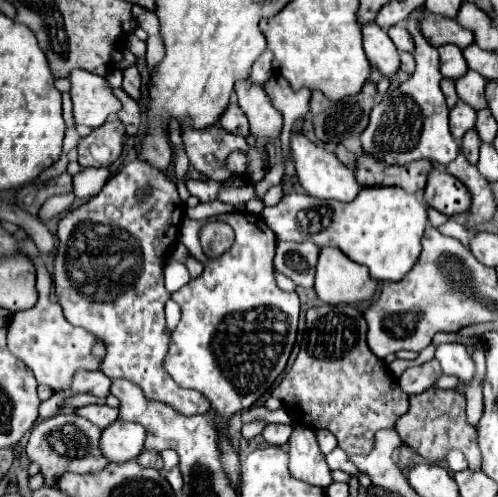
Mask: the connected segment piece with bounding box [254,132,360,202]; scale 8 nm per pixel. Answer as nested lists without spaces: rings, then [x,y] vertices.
[[[292,132],[290,136],[290,156],[282,156],[282,160],[278,164],[274,164],[268,174],[264,176],[264,180],[260,180],[254,188],[256,188],[256,194],[262,196],[270,186],[274,184],[280,184],[280,178],[284,176],[284,164],[286,162],[294,162],[294,168],[296,168],[296,176],[298,176],[298,182],[300,186],[314,198],[320,198],[320,200],[340,200],[340,202],[350,202],[352,198],[356,198],[356,194],[360,192],[360,184],[356,182],[354,178],[354,172],[350,168],[346,168],[332,152],[328,152],[326,148],[322,146],[316,146],[312,144],[304,134],[298,134],[298,132]]]

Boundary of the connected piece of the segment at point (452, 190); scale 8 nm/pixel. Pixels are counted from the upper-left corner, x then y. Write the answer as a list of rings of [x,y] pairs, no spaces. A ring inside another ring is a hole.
[[[434,168],[430,172],[424,188],[424,198],[428,206],[436,208],[446,216],[466,212],[470,204],[470,196],[464,184],[456,180],[452,174],[448,174],[444,168]]]

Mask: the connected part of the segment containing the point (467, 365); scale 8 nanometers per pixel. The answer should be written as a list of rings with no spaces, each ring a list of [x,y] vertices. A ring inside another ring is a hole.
[[[440,344],[436,348],[436,360],[440,362],[444,374],[452,374],[460,380],[458,390],[464,390],[464,386],[476,376],[476,366],[462,344]]]

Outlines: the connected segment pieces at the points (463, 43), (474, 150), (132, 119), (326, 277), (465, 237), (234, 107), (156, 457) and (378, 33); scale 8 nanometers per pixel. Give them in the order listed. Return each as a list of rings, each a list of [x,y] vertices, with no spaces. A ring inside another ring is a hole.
[[[424,12],[424,18],[420,22],[420,32],[432,46],[442,44],[456,44],[458,48],[466,48],[474,42],[474,36],[470,30],[462,28],[454,18],[440,16],[434,12]]]
[[[474,128],[464,134],[464,138],[462,138],[462,152],[464,152],[464,156],[468,158],[470,164],[478,162],[478,148],[480,148],[480,144],[482,144],[480,136],[478,136],[478,132]]]
[[[116,88],[114,92],[116,92],[116,98],[122,102],[122,110],[118,112],[118,118],[126,126],[126,134],[136,136],[140,130],[140,106],[124,90]]]
[[[322,246],[320,256],[318,256],[318,264],[316,264],[314,288],[316,288],[316,294],[318,294],[318,298],[322,302],[328,302],[328,304],[352,304],[352,302],[372,298],[372,294],[376,290],[376,280],[370,278],[366,266],[352,262],[340,248]]]
[[[448,220],[444,226],[438,228],[442,234],[448,234],[448,236],[454,236],[456,240],[462,240],[462,244],[468,248],[468,242],[470,242],[470,234],[464,230],[462,224],[456,224],[454,220]]]
[[[234,96],[230,98],[228,108],[226,108],[224,114],[220,116],[220,126],[226,128],[228,132],[236,132],[236,134],[240,134],[240,136],[246,136],[246,134],[250,132],[248,120],[244,118],[244,112],[238,108],[238,102],[236,102]]]
[[[144,450],[144,452],[138,456],[138,462],[144,464],[144,466],[152,466],[152,468],[162,468],[162,466],[164,466],[160,454],[154,452],[154,450]]]
[[[368,22],[362,26],[362,38],[364,38],[364,52],[372,68],[380,70],[382,76],[394,76],[400,68],[398,48],[392,44],[386,30],[376,26],[374,22]]]

